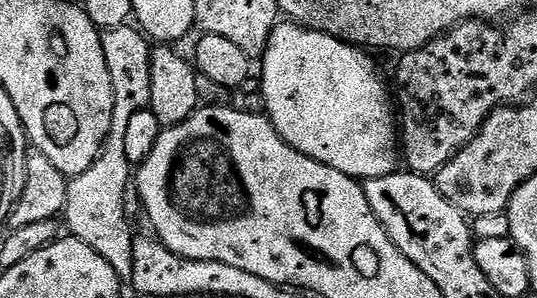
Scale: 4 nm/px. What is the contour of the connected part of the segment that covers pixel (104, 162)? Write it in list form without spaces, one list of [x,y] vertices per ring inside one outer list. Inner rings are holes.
[[[131,25],[116,27],[102,34],[104,57],[111,76],[113,109],[111,129],[95,162],[79,175],[68,180],[68,193],[63,212],[68,232],[95,249],[116,271],[123,281],[133,275],[133,247],[135,233],[125,217],[127,187],[131,185],[133,165],[124,156],[122,141],[131,116],[144,110],[150,99],[150,57],[152,48],[148,38]]]

